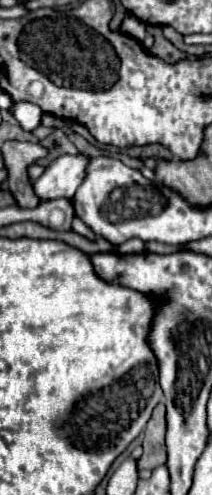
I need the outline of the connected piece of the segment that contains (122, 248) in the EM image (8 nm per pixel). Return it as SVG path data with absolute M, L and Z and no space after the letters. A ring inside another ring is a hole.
M132 237L132 239L116 245L116 249L118 249L118 253L144 253L144 243L140 239Z

